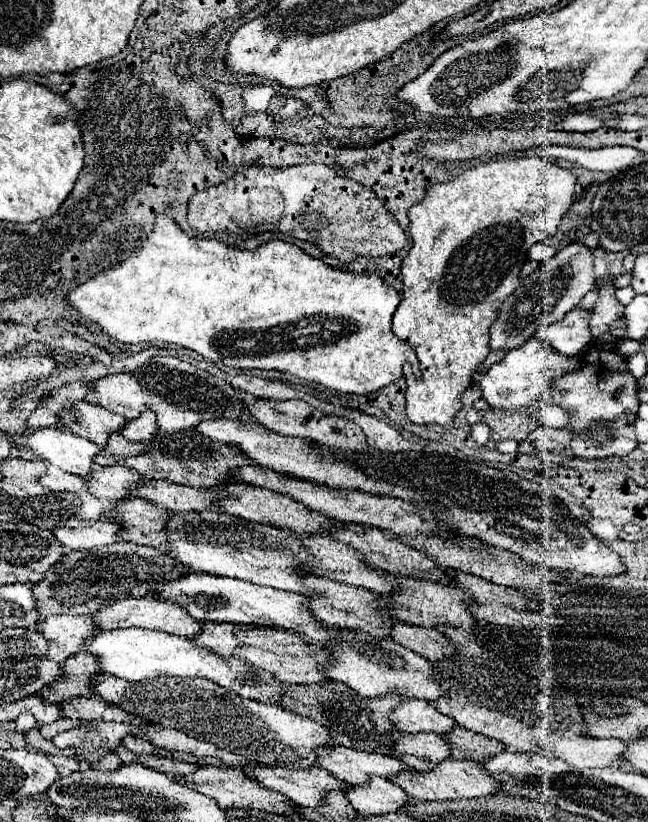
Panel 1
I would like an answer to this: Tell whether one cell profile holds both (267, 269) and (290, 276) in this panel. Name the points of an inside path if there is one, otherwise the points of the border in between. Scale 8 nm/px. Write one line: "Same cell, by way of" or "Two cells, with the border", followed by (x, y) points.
Same cell, by way of (278, 266)

